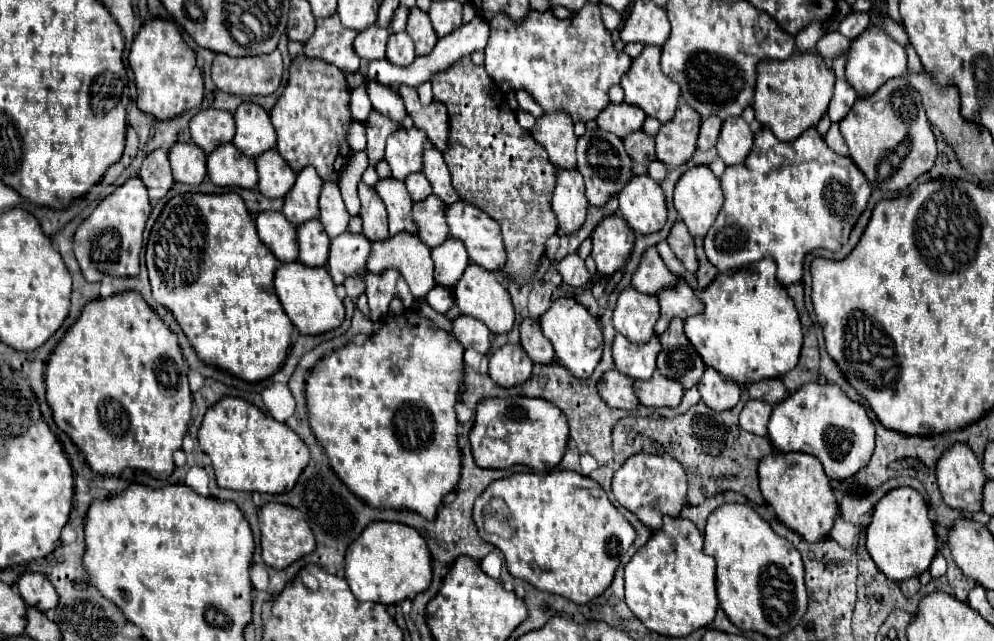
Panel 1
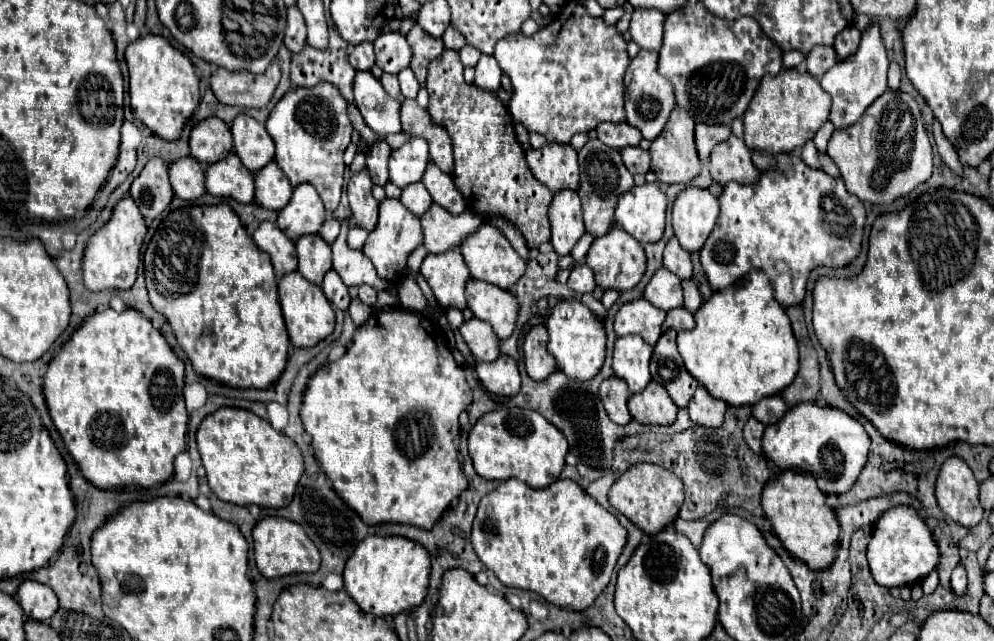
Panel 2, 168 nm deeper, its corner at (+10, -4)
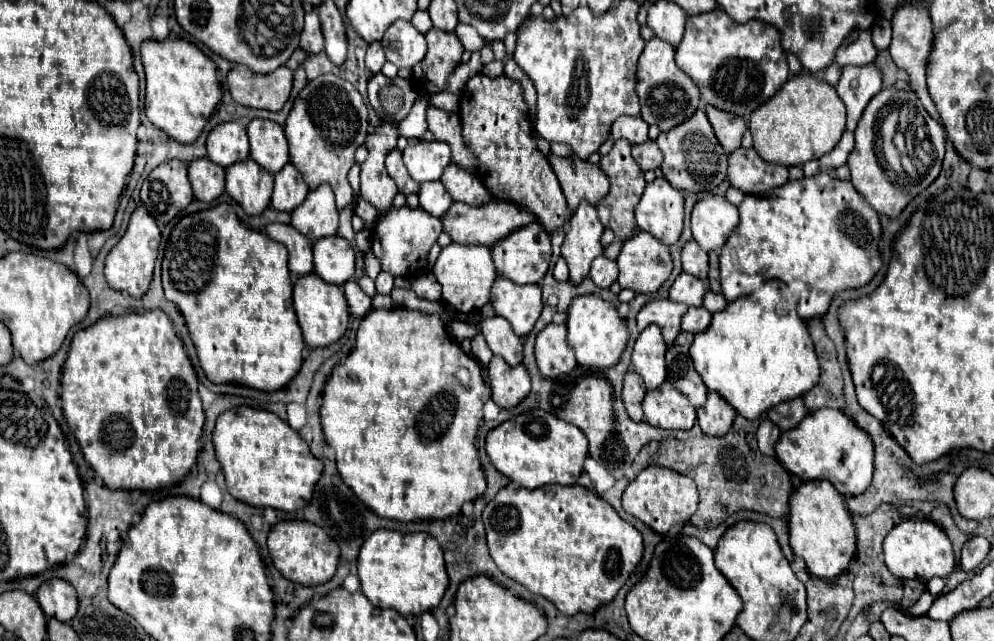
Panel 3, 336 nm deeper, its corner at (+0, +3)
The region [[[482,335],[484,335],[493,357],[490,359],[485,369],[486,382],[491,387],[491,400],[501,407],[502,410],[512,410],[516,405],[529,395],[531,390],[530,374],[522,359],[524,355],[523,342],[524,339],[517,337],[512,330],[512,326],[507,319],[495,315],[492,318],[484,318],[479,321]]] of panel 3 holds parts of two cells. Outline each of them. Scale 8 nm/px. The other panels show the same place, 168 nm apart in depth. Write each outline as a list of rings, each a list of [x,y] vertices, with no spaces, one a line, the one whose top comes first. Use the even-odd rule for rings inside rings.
[[[495,315],[481,319],[479,325],[493,355],[502,356],[508,365],[522,364],[524,339],[515,335],[507,319]]]
[[[493,355],[485,375],[491,387],[491,400],[502,410],[512,410],[530,393],[530,374],[524,364],[508,365],[502,356]]]

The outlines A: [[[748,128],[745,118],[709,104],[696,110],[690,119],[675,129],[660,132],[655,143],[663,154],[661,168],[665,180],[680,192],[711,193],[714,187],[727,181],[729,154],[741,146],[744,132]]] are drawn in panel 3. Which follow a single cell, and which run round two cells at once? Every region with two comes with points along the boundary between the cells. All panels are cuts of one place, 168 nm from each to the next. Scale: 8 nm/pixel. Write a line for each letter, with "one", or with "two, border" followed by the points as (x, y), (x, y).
A: two, border (704, 107), (715, 137), (723, 150), (728, 154)

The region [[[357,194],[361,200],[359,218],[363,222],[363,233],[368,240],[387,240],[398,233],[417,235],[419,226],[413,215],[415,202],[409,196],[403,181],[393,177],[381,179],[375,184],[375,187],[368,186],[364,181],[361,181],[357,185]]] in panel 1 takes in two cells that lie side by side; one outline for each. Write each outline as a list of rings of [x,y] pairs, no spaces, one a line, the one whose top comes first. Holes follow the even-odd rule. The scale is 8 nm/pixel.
[[[391,177],[379,180],[375,189],[387,210],[389,237],[398,233],[417,235],[419,226],[413,215],[415,202],[409,196],[405,183]]]
[[[361,181],[357,185],[357,194],[361,200],[359,218],[363,222],[364,236],[371,241],[389,239],[387,210],[375,187]]]

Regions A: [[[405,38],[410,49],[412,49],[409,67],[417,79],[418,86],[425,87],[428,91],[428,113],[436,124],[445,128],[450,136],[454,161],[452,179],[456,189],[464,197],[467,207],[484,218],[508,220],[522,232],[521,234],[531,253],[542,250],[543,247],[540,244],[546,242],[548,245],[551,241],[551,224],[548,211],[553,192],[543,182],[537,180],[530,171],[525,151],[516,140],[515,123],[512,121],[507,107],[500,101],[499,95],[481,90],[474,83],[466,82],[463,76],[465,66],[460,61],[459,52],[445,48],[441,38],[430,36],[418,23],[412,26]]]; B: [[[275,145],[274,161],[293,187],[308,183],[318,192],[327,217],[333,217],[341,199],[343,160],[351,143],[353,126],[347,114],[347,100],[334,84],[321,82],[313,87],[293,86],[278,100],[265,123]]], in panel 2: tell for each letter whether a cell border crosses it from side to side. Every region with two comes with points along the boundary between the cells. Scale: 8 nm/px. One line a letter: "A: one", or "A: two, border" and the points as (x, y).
A: two, border (445, 48), (439, 56), (436, 56), (428, 64), (424, 81), (425, 86)
B: one

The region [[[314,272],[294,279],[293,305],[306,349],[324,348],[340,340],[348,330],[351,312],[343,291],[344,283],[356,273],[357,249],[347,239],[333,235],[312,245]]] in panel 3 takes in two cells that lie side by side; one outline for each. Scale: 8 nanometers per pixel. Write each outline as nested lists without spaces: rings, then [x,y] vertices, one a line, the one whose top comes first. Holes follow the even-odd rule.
[[[333,235],[312,245],[314,273],[328,283],[343,286],[356,273],[357,249],[347,239]]]
[[[314,272],[294,279],[293,305],[308,350],[324,348],[336,343],[350,328],[351,312],[343,286],[328,283]]]

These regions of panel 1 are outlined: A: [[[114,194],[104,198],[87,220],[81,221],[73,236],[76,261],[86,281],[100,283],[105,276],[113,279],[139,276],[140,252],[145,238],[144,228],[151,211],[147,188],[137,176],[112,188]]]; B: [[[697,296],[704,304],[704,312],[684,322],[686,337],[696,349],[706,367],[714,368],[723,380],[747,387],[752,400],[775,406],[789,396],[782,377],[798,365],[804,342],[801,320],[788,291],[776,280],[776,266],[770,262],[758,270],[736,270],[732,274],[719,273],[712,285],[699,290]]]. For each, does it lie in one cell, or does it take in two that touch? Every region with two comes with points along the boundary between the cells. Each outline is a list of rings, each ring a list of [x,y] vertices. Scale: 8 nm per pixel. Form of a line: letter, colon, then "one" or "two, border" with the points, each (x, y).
A: one
B: two, border (781, 379), (778, 377), (759, 379), (746, 386)

